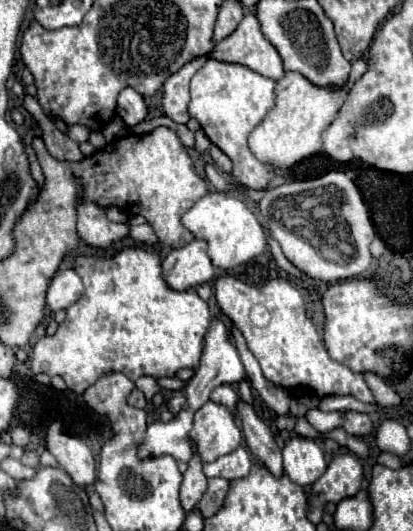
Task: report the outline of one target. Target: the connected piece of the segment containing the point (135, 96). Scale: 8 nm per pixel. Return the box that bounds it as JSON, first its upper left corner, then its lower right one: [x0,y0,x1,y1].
[117,88,147,128]

